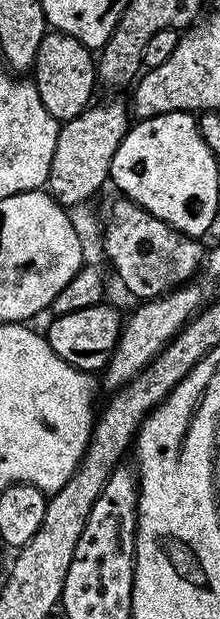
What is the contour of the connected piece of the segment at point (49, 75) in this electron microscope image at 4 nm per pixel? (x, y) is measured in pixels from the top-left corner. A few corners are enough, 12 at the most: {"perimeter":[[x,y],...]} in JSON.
{"perimeter":[[45,33],[34,81],[46,112],[69,122],[98,89],[93,51]]}

